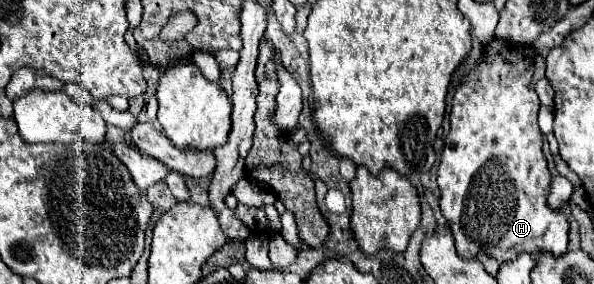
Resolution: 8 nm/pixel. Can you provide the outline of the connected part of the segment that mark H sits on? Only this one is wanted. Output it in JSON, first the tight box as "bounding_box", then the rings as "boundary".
{"bounding_box":[437,39,567,263],"boundary":[[[493,39],[481,57],[481,65],[455,89],[449,115],[451,131],[445,137],[437,183],[441,189],[439,207],[451,227],[461,259],[475,259],[479,253],[485,253],[499,263],[509,263],[523,251],[545,251],[553,257],[567,253],[567,217],[547,205],[551,173],[541,151],[543,133],[537,125],[539,99],[531,87],[531,79],[533,59],[527,57],[525,47],[513,47],[511,43]]]}

